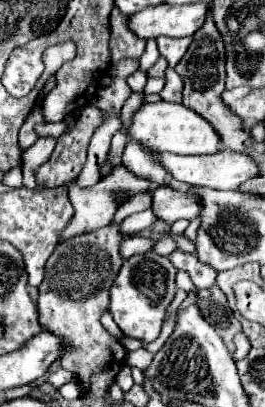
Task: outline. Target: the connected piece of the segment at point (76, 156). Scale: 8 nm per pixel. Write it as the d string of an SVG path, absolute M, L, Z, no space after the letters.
M85 106L81 110L79 124L75 124L73 130L69 130L57 140L51 158L37 170L37 184L43 188L71 184L85 164L89 140L97 126L103 124L103 120L105 118L101 110L97 110L95 106Z

